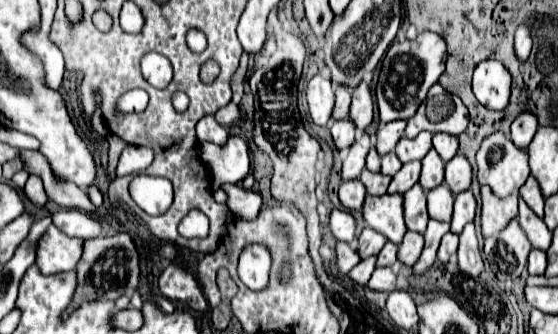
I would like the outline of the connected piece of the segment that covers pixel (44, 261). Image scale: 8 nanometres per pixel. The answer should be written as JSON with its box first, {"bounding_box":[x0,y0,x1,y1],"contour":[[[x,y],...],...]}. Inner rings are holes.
{"bounding_box":[36,225,82,275],"contour":[[[54,225],[36,243],[36,265],[44,275],[70,271],[82,255],[82,239],[74,239],[58,231]]]}

